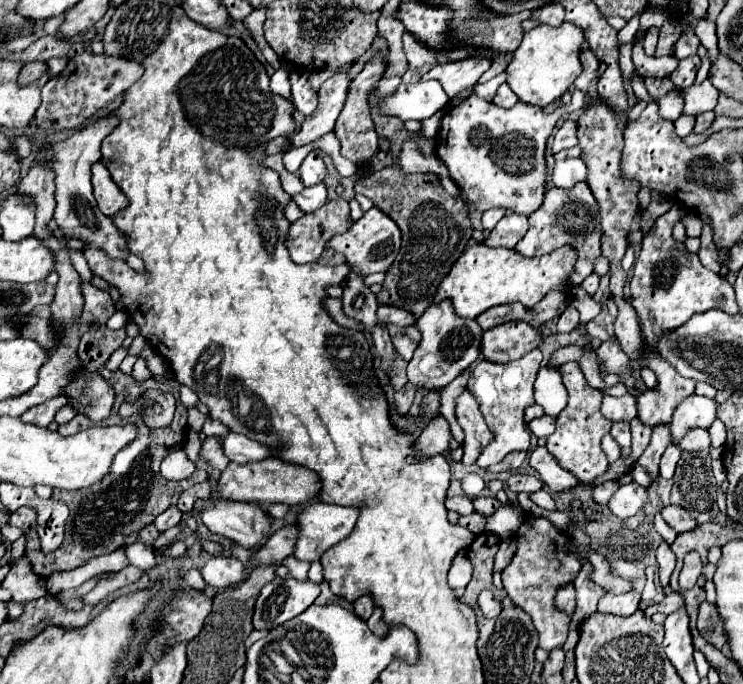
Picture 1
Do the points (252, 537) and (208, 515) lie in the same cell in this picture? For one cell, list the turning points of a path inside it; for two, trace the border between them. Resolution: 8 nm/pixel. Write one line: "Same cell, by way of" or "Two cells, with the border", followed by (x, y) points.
Same cell, by way of (248, 531)

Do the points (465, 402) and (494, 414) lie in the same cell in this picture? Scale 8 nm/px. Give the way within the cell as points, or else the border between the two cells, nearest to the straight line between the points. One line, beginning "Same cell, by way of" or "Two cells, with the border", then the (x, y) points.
Two cells, with the border (466, 389), (475, 397), (481, 414), (489, 430), (493, 433), (493, 439), (483, 448), (475, 464)

